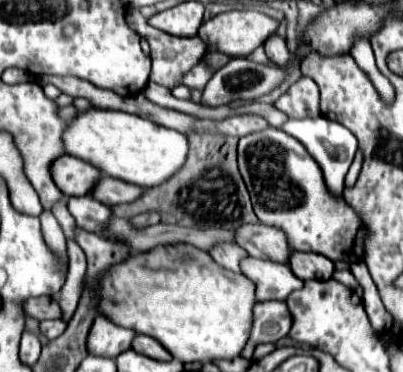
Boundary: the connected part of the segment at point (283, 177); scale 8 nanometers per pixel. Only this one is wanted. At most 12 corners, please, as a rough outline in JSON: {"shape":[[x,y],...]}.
{"shape":[[278,128],[238,142],[262,224],[292,250],[348,264],[366,228]]}

